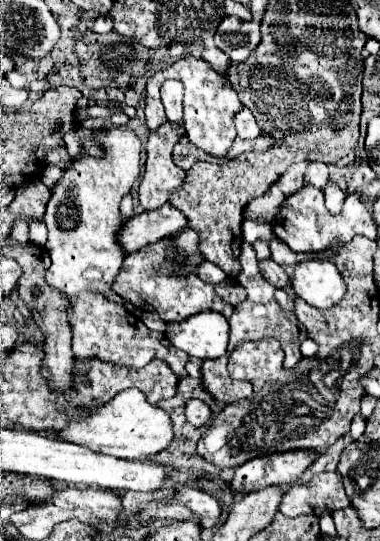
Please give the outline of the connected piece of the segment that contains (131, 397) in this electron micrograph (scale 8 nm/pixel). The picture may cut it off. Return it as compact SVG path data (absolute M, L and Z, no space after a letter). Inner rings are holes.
M125 389L117 393L117 397L113 397L97 413L87 415L83 411L71 409L67 415L69 415L69 425L59 433L65 441L77 443L77 445L89 447L91 451L107 453L119 459L155 457L157 453L167 449L175 439L171 415L165 413L161 407L151 405L139 389Z

